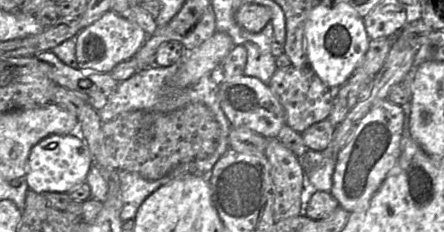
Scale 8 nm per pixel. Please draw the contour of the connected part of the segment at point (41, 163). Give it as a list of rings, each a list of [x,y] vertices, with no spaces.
[[[78,133],[49,135],[35,144],[28,157],[24,177],[28,188],[36,193],[68,193],[86,182],[93,157],[86,142]]]

